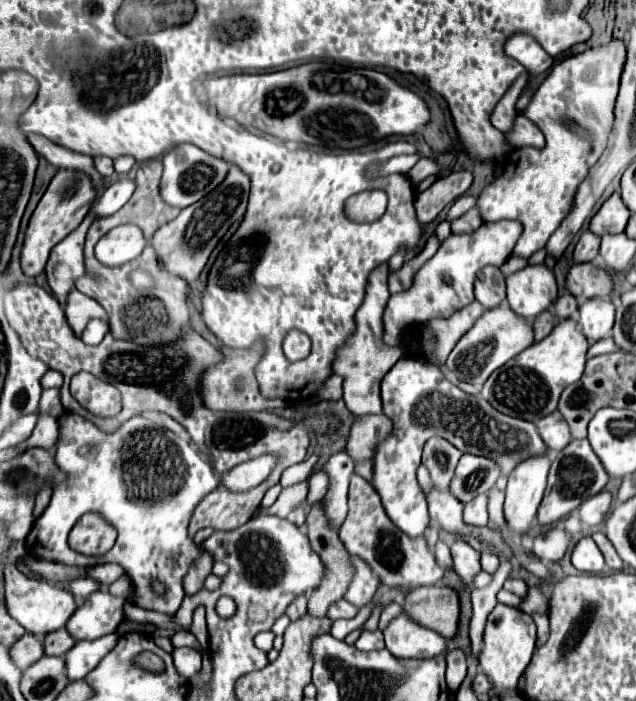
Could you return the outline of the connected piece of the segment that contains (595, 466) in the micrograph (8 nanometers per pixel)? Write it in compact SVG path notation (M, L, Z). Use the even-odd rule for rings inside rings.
M586 438L584 440L572 440L564 450L560 450L552 456L552 468L548 474L546 496L538 508L538 522L542 526L550 526L550 524L564 520L584 500L602 492L606 482L608 482L608 474L606 474L602 462L598 460L598 456L594 454L590 442Z

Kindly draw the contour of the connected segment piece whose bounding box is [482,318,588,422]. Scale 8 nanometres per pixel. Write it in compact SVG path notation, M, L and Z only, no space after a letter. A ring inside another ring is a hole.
M572 318L560 320L542 342L528 346L502 368L494 370L482 388L482 398L502 414L536 422L538 418L552 414L558 406L562 390L582 378L586 352L588 342L578 324Z

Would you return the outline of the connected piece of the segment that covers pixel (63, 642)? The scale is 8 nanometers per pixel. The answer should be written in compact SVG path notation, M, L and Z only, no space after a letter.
M60 628L56 632L46 634L46 638L44 638L44 652L48 656L64 656L74 644L76 644L76 640L68 634L68 630Z

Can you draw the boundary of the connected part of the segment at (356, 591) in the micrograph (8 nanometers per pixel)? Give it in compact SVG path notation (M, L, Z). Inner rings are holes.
M352 556L352 562L354 562L354 566L356 566L356 576L354 576L354 580L352 580L348 592L344 594L344 598L360 609L372 602L374 594L378 592L380 582L378 582L378 578L372 574L370 566L366 566L364 560L360 560L358 556Z

